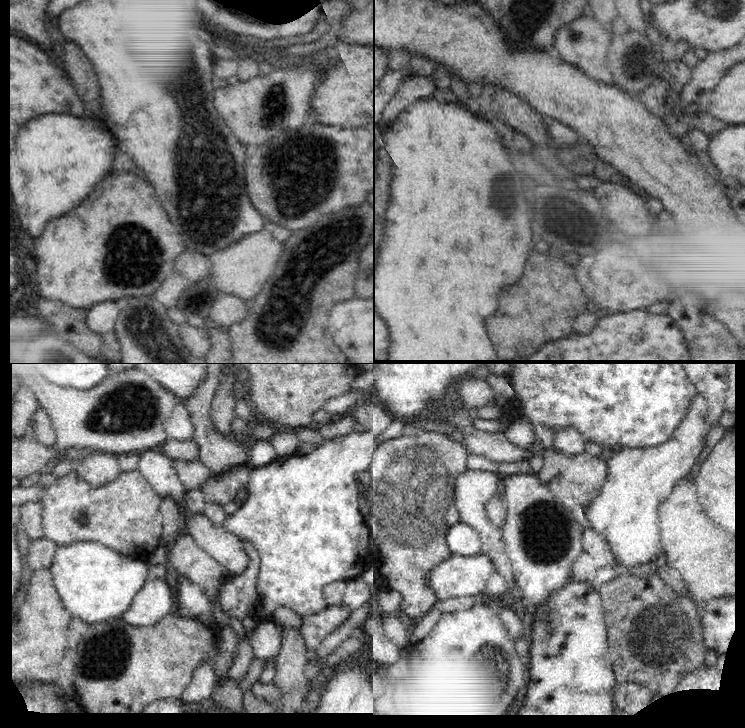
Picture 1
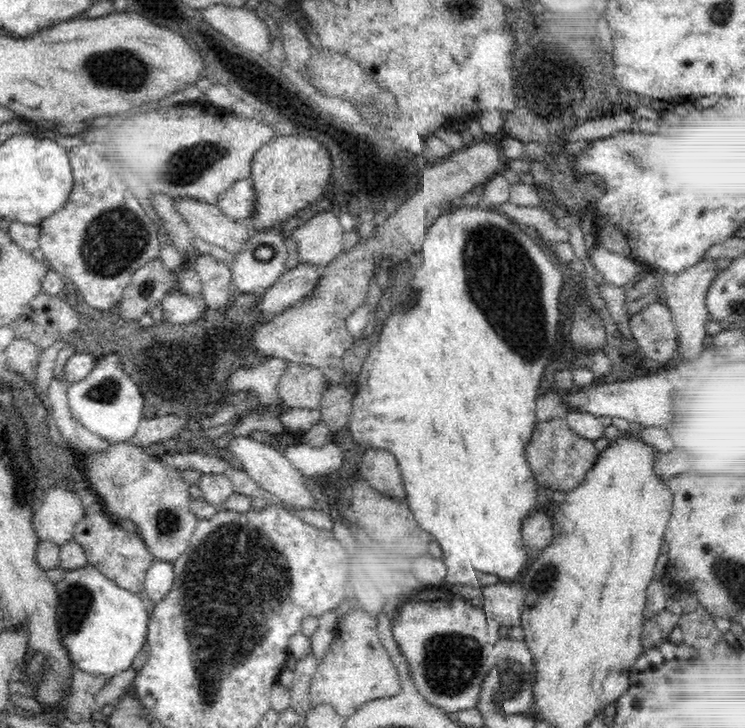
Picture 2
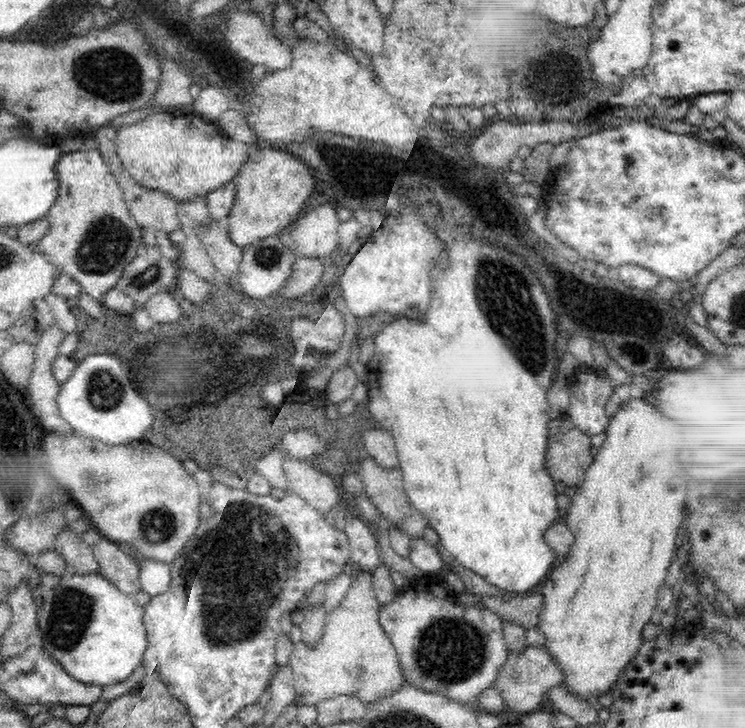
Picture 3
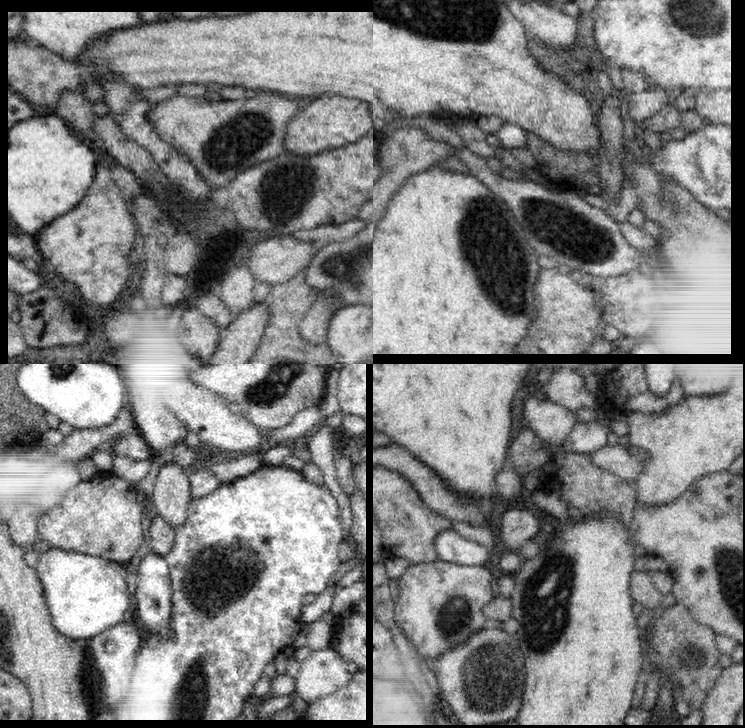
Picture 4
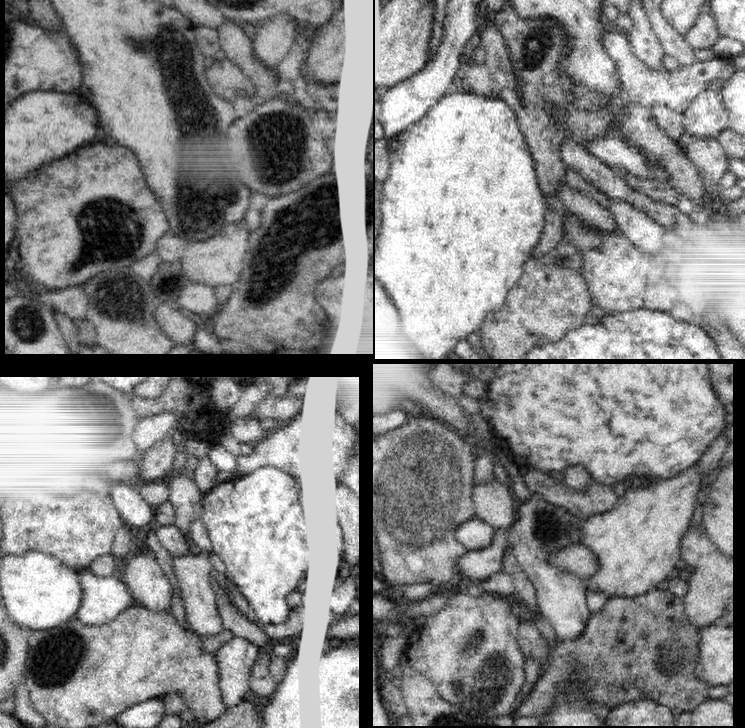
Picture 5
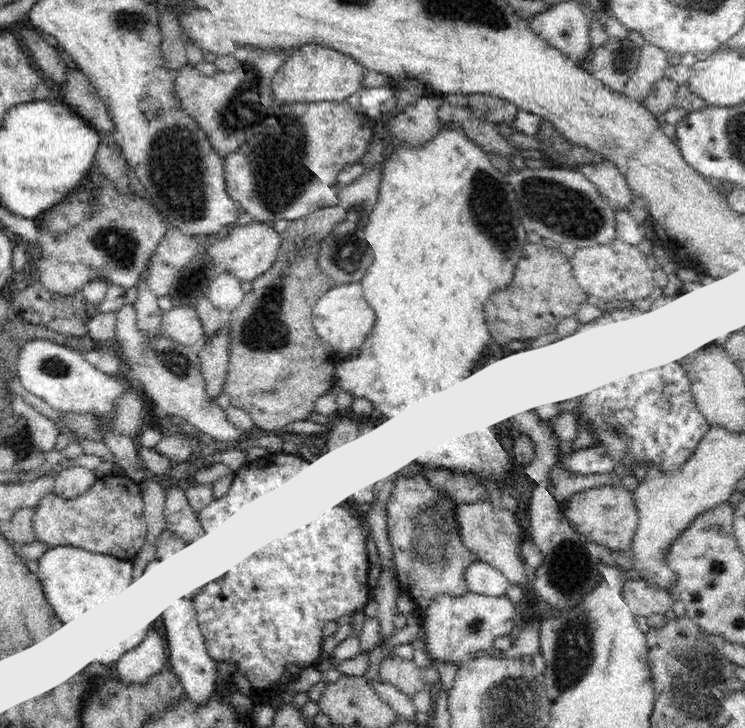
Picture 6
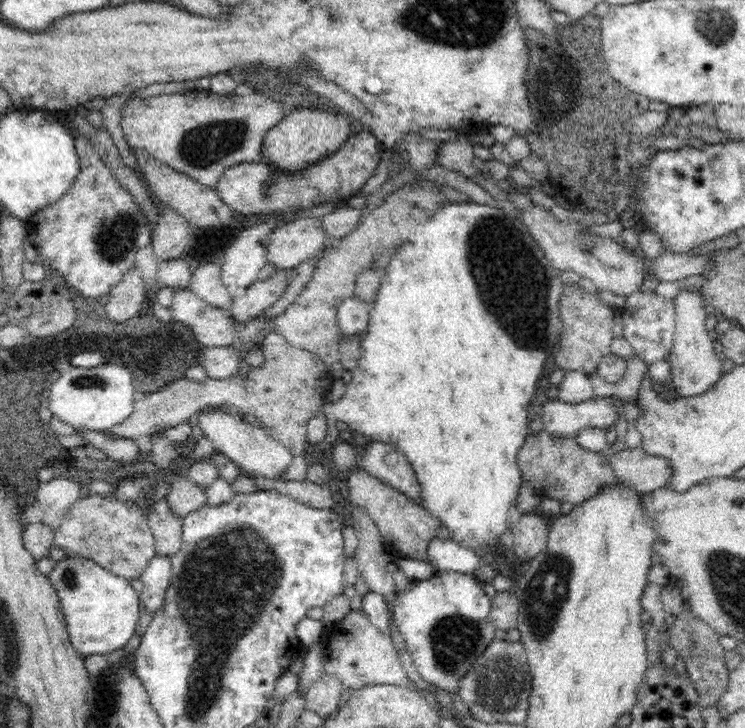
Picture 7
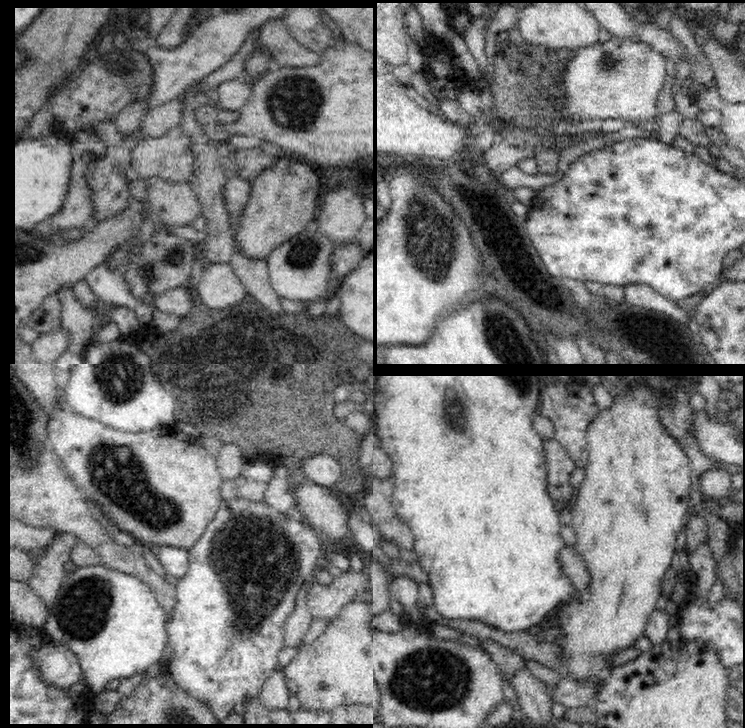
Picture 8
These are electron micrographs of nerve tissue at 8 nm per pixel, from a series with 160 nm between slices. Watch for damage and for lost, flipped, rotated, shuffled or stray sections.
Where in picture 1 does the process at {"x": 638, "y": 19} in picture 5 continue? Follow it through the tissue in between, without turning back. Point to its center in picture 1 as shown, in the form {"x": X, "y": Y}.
{"x": 632, "y": 58}

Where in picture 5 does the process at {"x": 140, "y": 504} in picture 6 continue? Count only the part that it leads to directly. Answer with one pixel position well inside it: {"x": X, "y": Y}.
{"x": 79, "y": 529}

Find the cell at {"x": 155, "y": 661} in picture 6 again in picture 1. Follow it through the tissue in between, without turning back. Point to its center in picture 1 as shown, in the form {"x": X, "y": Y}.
{"x": 153, "y": 605}

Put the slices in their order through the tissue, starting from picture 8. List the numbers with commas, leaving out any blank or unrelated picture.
8, 3, 2, 7, 4, 6, 1, 5

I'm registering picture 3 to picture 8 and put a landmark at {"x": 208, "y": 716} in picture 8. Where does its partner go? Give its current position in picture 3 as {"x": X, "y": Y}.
{"x": 203, "y": 709}

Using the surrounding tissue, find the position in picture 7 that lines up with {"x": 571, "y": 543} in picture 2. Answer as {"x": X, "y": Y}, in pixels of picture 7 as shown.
{"x": 573, "y": 552}

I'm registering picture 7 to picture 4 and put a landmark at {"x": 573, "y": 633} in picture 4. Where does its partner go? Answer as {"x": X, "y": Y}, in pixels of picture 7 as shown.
{"x": 575, "y": 637}

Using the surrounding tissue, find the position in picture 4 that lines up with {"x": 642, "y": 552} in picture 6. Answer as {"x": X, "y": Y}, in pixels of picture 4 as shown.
{"x": 633, "y": 532}

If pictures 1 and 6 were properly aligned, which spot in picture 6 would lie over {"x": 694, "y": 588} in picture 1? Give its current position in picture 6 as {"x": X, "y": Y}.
{"x": 716, "y": 627}

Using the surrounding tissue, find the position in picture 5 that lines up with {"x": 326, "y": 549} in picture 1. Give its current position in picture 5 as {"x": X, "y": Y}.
{"x": 281, "y": 566}

